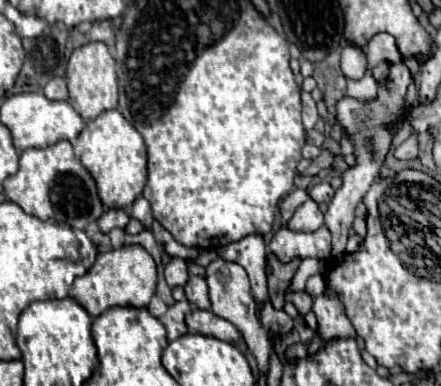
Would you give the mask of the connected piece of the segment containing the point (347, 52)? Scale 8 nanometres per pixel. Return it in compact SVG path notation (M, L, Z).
M346 45L342 49L342 59L340 59L340 67L346 79L362 79L364 71L366 71L366 53L362 49L356 49L352 45Z

